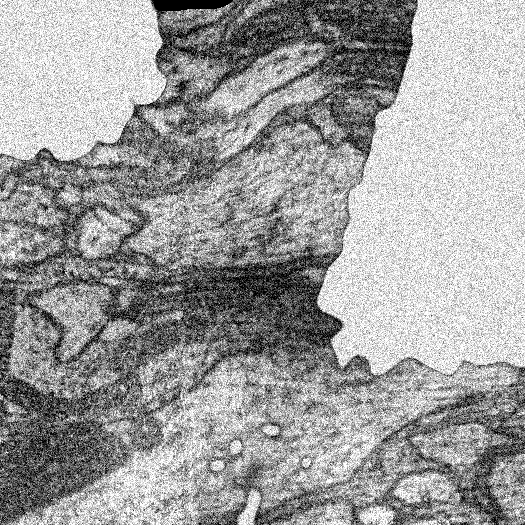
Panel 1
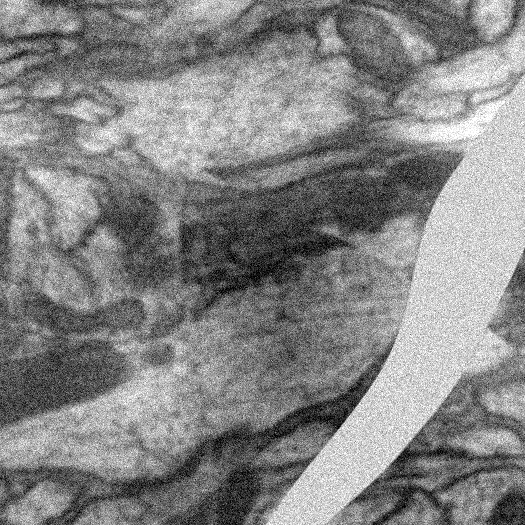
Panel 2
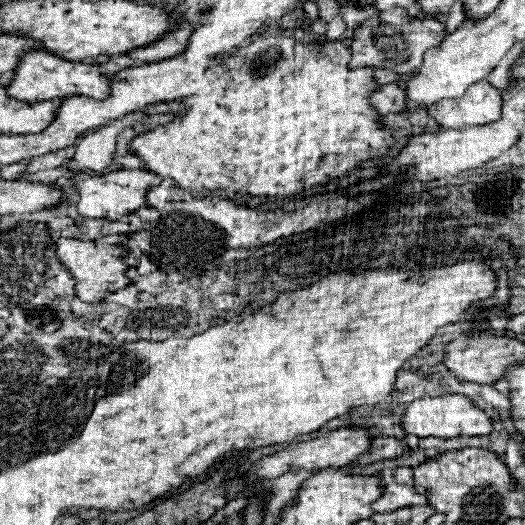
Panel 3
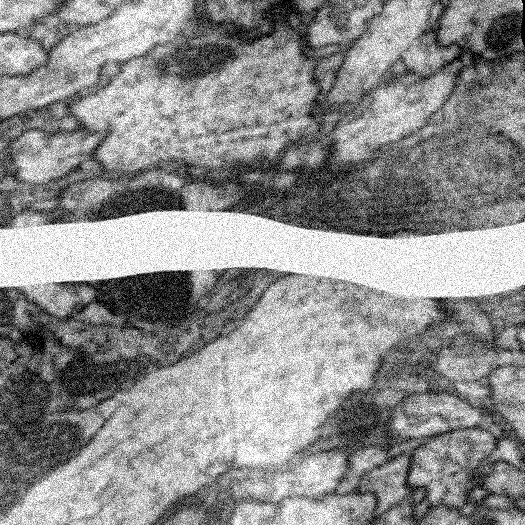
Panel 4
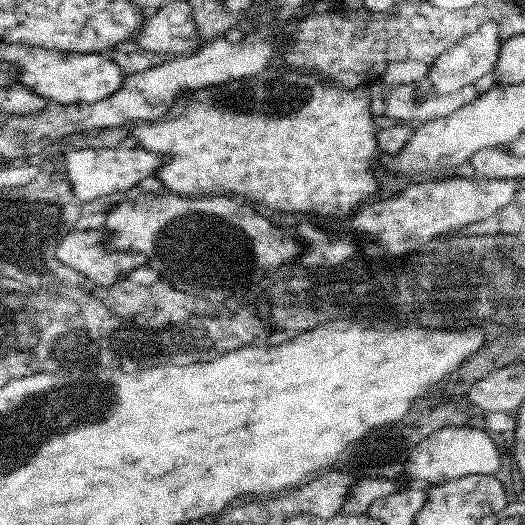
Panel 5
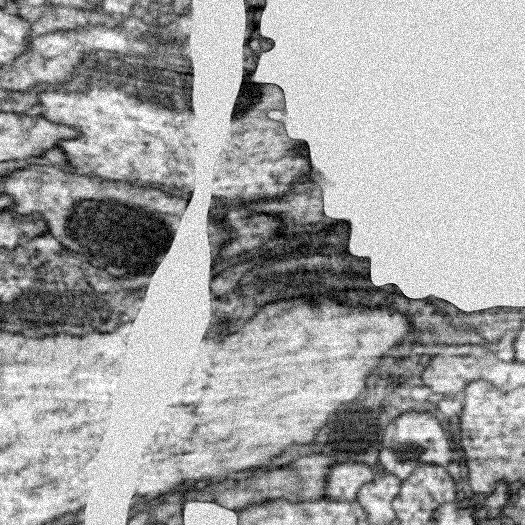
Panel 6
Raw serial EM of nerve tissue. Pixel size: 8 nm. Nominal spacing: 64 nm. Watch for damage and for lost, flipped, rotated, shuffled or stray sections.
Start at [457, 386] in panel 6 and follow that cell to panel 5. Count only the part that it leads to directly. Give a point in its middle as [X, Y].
[502, 391]

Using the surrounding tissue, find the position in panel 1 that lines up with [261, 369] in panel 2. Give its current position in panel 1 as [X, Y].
[248, 455]

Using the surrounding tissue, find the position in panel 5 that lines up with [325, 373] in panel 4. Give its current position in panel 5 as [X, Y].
[361, 413]

